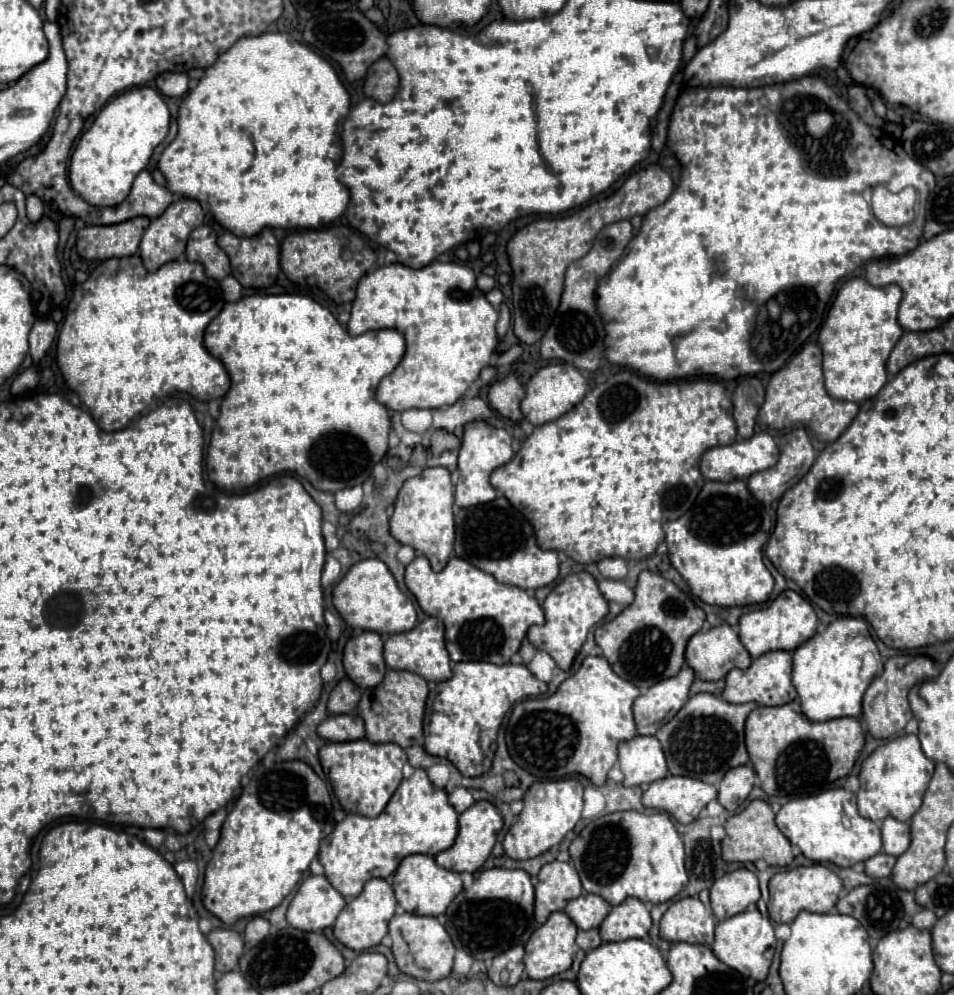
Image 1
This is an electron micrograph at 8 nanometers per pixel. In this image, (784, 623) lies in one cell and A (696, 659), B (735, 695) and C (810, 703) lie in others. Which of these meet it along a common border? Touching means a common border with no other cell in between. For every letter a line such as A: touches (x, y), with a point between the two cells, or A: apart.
A: touches (743, 645)
B: touches (770, 651)
C: touches (805, 640)

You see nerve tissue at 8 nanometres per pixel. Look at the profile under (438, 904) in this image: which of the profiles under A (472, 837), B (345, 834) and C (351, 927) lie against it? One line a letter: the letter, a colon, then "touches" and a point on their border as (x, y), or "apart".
A: touches (445, 867)
B: touches (410, 855)
C: touches (394, 893)

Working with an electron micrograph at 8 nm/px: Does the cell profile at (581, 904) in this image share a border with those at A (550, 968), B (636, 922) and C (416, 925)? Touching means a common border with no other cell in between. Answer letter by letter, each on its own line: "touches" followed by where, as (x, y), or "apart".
A: touches (571, 919)
B: touches (604, 917)
C: apart

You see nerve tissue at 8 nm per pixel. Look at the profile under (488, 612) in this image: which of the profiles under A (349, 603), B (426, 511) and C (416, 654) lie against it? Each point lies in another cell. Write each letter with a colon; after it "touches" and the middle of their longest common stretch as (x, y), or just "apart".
A: touches (415, 602)
B: touches (431, 566)
C: touches (444, 635)

